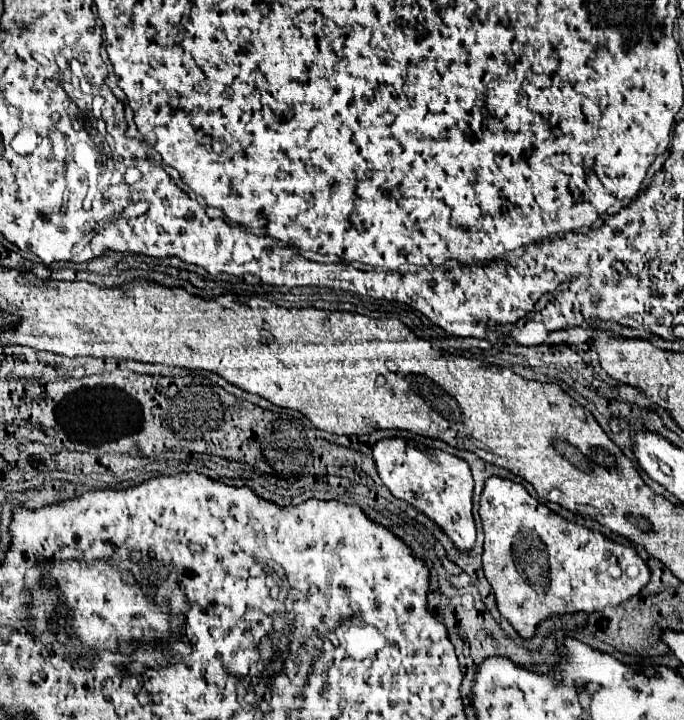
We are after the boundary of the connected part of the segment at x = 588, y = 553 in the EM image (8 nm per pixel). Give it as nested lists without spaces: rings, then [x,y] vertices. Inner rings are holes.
[[[489,477],[479,505],[485,533],[485,577],[495,591],[501,615],[525,639],[535,633],[539,621],[553,613],[591,613],[607,605],[619,605],[637,595],[651,579],[651,569],[633,547],[625,547],[599,531],[563,519],[511,479]],[[615,567],[623,571],[619,581],[615,581]]]

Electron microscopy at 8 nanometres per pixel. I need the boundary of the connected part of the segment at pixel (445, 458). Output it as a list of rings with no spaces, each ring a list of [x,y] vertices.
[[[401,437],[377,441],[373,445],[373,459],[379,477],[397,499],[403,499],[429,515],[461,551],[467,551],[475,545],[475,523],[471,515],[473,477],[465,459],[441,449],[421,449]]]

